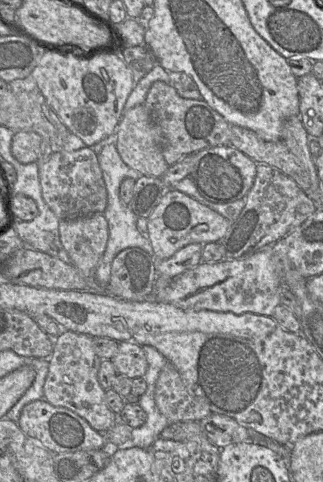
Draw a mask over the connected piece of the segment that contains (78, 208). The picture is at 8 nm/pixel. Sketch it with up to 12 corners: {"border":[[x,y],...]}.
{"border":[[91,147],[56,151],[39,170],[60,220],[103,214],[107,190]]}

